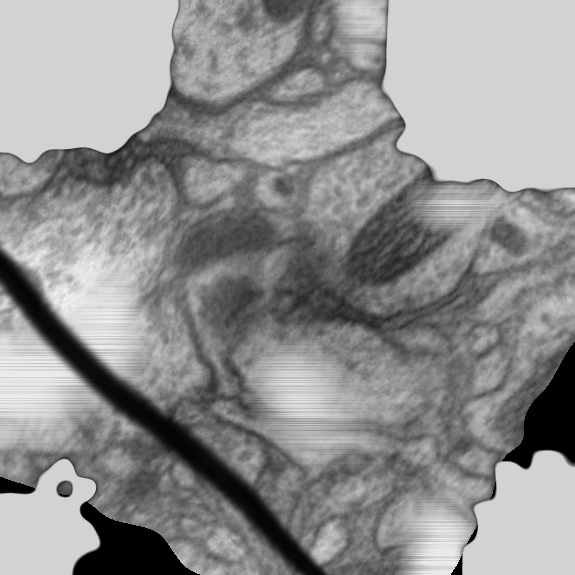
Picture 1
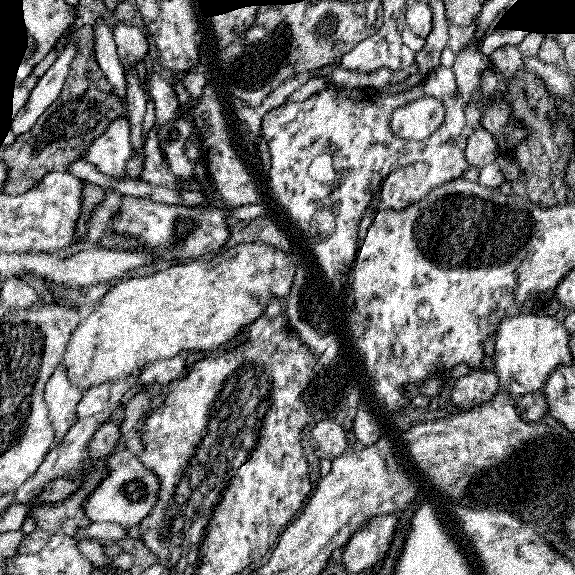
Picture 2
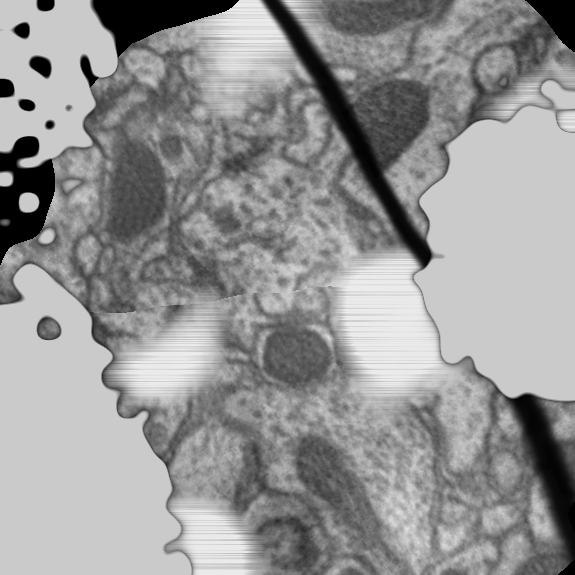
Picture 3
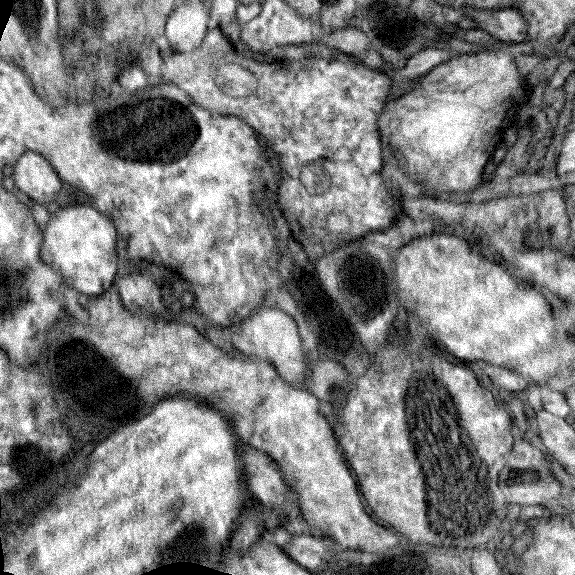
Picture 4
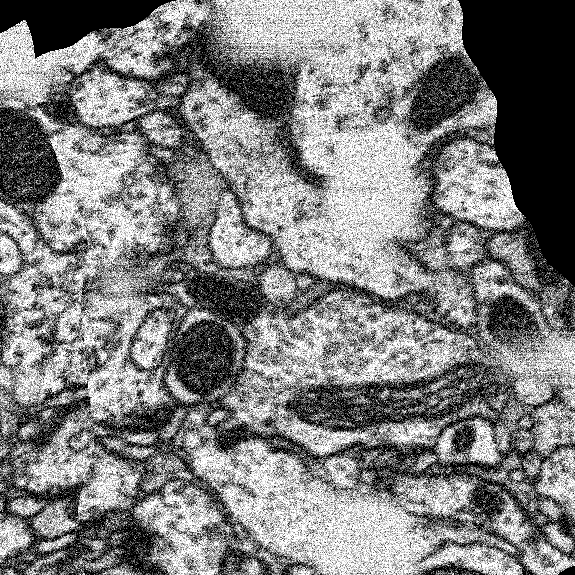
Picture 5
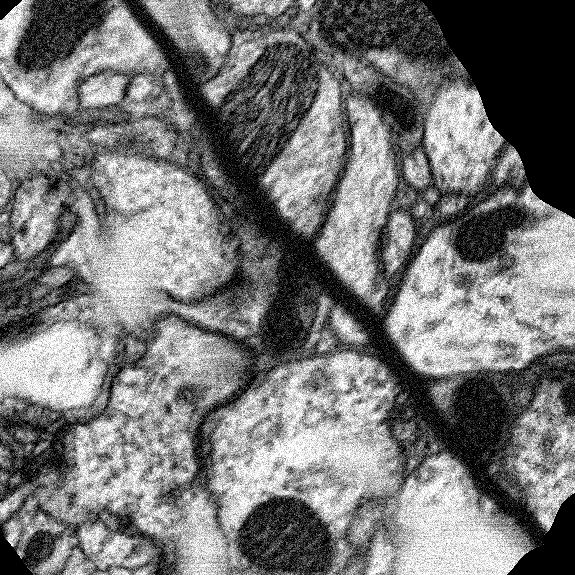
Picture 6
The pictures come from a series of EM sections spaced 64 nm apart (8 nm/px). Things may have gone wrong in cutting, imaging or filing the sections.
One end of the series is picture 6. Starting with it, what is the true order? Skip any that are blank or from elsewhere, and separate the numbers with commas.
6, 1, 4, 2, 5, 3

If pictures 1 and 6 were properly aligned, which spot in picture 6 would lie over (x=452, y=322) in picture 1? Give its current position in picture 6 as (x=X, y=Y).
(x=174, y=112)

